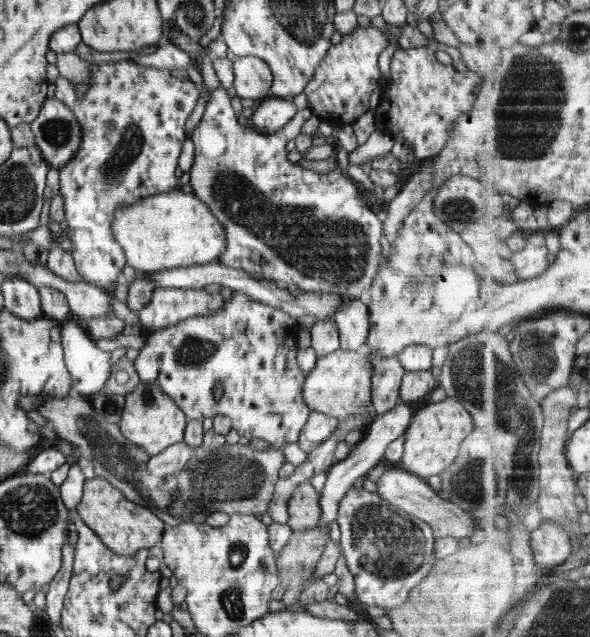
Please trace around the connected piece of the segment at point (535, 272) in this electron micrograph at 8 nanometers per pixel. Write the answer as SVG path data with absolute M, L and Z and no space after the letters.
M537 230L525 247L508 254L516 262L522 279L538 278L552 266L552 252L546 240L547 230Z

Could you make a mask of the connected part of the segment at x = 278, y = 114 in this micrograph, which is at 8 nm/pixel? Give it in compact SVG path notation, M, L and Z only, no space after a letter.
M280 97L266 98L259 101L248 126L261 134L273 134L292 120L297 112L293 100Z

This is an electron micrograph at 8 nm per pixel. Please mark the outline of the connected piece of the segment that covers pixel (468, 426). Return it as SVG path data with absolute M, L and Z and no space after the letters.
M447 398L438 403L429 403L415 412L404 432L404 454L401 458L401 468L423 479L436 476L448 468L456 460L462 440L472 430L472 418L462 403L456 399Z

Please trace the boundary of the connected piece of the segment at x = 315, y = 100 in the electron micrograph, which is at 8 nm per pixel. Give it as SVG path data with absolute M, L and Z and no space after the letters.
M387 23L387 27L388 33L380 31L373 25L367 28L358 26L350 34L342 36L339 44L328 49L305 89L308 107L314 116L318 116L333 128L339 128L356 122L361 115L370 110L372 92L377 87L383 86L378 56L402 34L402 26Z

